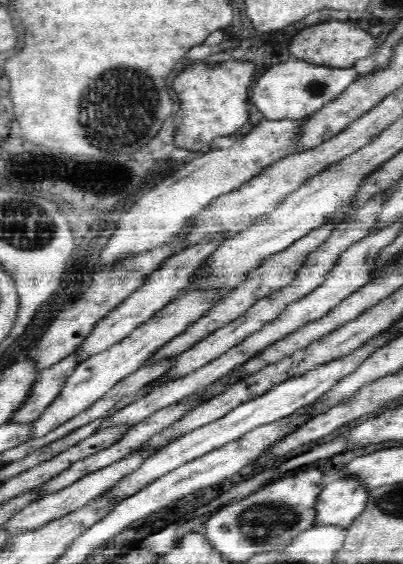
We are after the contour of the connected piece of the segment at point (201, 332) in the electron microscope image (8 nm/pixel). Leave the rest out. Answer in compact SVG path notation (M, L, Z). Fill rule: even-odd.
M326 225L326 227L315 229L308 233L306 237L302 237L287 247L284 251L276 253L274 256L267 257L258 267L255 267L246 275L246 280L242 281L238 287L235 287L224 301L220 302L212 308L212 311L208 313L202 320L196 321L192 329L188 329L188 332L182 336L172 340L168 346L162 348L158 353L153 354L148 361L149 364L152 360L157 360L166 354L177 354L178 352L186 351L188 348L192 348L199 341L202 341L206 335L212 333L214 330L226 325L230 320L240 317L255 301L258 301L261 297L266 297L269 293L276 291L280 286L285 286L296 273L296 270L302 265L304 258L310 253L317 245L320 245L333 228L333 225Z

